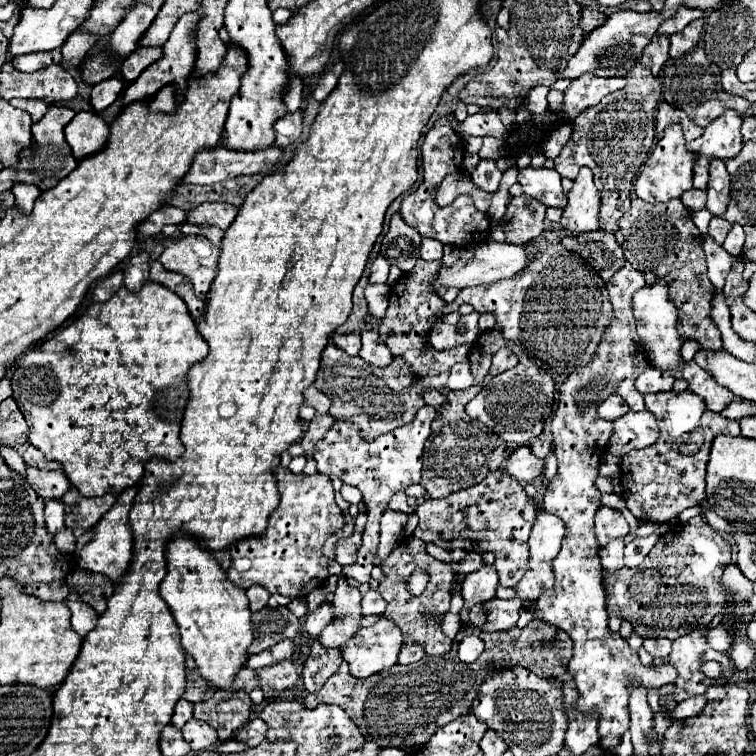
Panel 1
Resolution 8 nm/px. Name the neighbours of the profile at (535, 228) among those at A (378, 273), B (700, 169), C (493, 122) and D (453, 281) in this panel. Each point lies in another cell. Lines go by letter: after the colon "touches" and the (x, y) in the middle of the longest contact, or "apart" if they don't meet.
A: apart
B: apart
C: apart
D: touches (514, 243)

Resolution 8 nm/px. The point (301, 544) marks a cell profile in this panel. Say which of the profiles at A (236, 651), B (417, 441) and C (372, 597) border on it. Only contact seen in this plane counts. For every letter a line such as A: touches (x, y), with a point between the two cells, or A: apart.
A: touches (233, 582)
B: touches (324, 474)
C: apart

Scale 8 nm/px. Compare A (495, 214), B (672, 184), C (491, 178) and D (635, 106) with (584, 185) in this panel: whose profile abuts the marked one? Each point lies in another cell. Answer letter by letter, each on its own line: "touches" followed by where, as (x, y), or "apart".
A: apart
B: apart
C: apart
D: touches (595, 187)

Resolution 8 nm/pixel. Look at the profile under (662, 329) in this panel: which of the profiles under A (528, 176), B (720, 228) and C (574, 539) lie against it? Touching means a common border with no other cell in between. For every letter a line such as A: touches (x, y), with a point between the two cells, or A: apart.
A: apart
B: apart
C: touches (637, 332)

